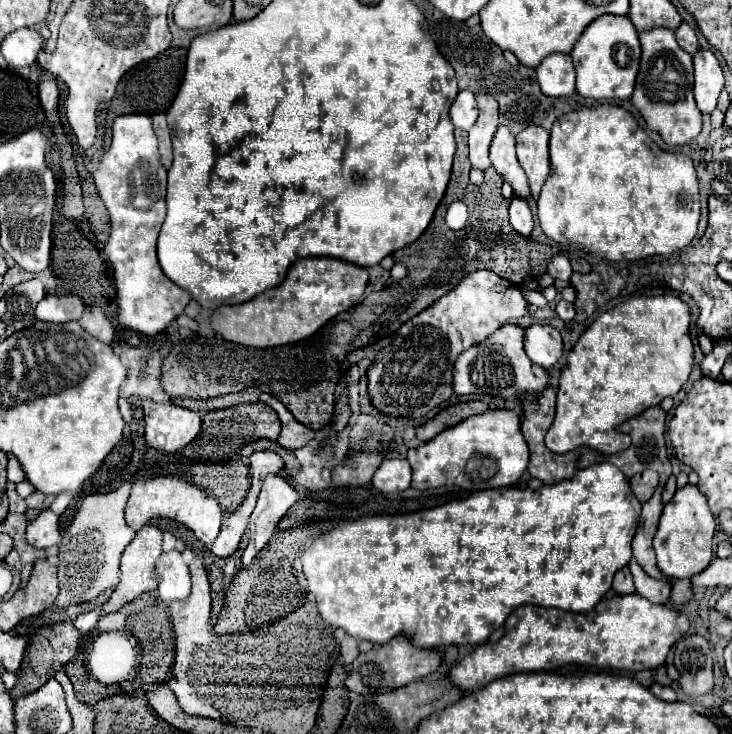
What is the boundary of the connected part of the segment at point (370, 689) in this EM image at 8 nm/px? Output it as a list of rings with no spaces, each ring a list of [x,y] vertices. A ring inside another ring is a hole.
[[[402,636],[390,640],[384,646],[376,646],[366,654],[360,654],[354,664],[352,664],[352,672],[348,674],[344,686],[352,692],[370,696],[370,694],[382,694],[382,692],[390,692],[394,688],[406,686],[410,682],[418,682],[424,676],[432,674],[438,666],[440,666],[440,656],[442,652],[436,650],[424,650],[418,646],[408,644],[408,640],[404,640]]]

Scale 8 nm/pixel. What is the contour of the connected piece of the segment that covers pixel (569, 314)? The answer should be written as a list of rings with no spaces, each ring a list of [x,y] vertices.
[[[560,300],[560,302],[556,304],[556,314],[558,314],[560,320],[570,322],[570,320],[574,318],[574,306],[572,306],[570,302],[566,302],[566,300]]]

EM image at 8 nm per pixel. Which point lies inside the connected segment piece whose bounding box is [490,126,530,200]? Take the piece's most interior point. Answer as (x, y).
(503, 150)

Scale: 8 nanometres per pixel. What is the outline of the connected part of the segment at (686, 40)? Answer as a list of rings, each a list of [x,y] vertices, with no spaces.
[[[682,22],[680,28],[676,30],[676,40],[680,44],[680,48],[684,48],[688,54],[696,54],[698,52],[698,38],[696,38],[696,32],[686,24]]]

